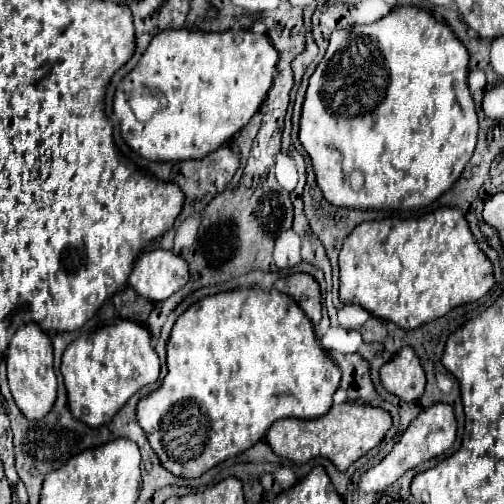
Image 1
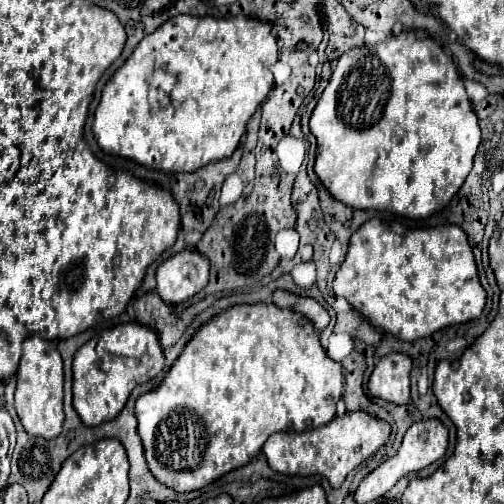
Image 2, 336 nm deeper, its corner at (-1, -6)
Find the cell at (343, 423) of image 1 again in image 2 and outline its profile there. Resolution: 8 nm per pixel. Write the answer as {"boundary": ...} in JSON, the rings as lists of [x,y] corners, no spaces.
{"boundary":[[[353,411],[353,413],[345,413],[341,417],[335,417],[329,425],[319,427],[311,433],[301,433],[301,435],[275,433],[265,441],[263,453],[267,457],[269,467],[277,473],[303,475],[303,477],[321,475],[331,483],[331,487],[337,489],[345,481],[347,473],[351,473],[369,455],[373,455],[379,447],[385,445],[389,435],[391,435],[389,423],[369,415],[365,411]]]}

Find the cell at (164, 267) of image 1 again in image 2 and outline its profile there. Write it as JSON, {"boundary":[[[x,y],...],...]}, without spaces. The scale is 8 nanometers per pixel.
{"boundary":[[[185,249],[157,267],[157,293],[169,305],[183,303],[207,285],[209,259],[195,249]]]}

